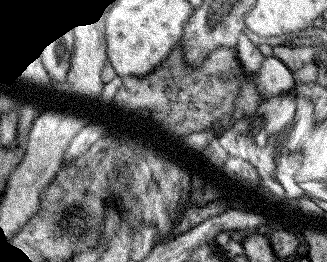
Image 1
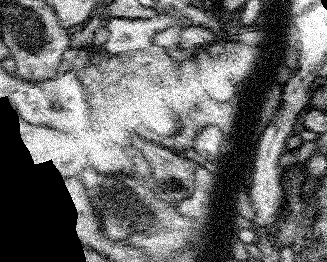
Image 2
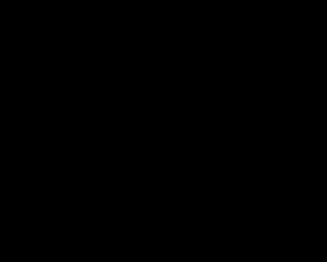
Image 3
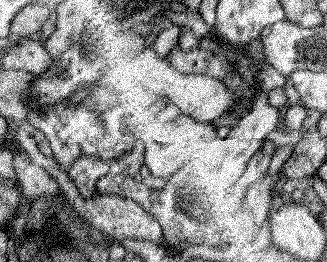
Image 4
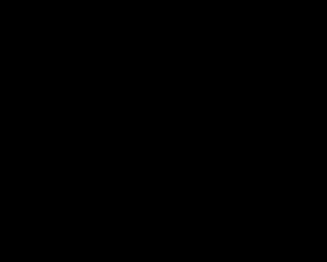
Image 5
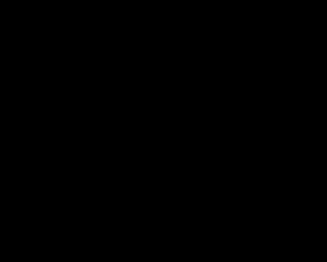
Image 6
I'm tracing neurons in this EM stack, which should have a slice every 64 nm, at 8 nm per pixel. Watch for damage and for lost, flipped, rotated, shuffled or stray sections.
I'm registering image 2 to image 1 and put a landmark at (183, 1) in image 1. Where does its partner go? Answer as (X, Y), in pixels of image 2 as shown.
(3, 68)

